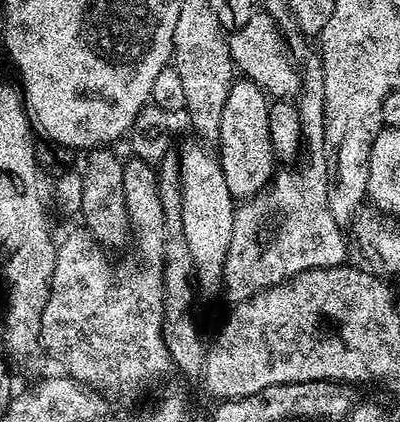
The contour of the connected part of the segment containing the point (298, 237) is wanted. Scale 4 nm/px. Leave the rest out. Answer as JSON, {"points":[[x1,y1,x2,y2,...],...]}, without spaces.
{"points":[[295,33,290,36,290,53,298,70,301,72,297,106,301,117,301,129,305,136,305,159,307,164,296,171,280,170,271,182,256,193,252,199,242,200,236,206,233,217,233,241,229,241,229,253,225,257,223,266,222,290,227,291,232,304,237,304,242,299,253,297,257,291,266,291,268,287,275,287,285,283,306,271,318,267,338,267,344,262,347,255,349,239,343,236,344,228,335,220,329,209,329,148,325,141,325,73,323,72,323,57,318,50,315,51,307,43,302,34]]}

